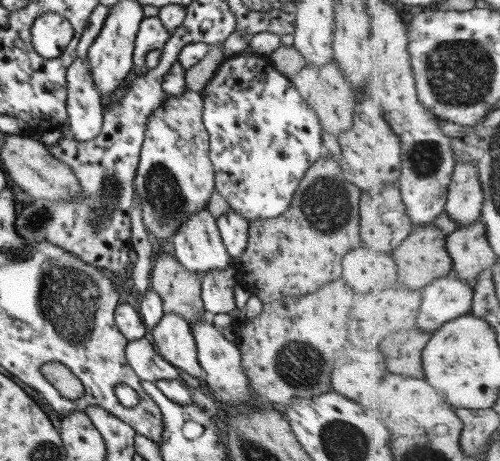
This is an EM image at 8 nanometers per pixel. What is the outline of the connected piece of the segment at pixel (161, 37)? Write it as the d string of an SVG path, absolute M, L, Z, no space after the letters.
M157 16L143 17L140 20L131 60L135 78L143 77L148 71L145 67L145 56L153 49L161 49L169 37L170 33L162 27Z

